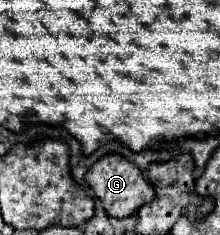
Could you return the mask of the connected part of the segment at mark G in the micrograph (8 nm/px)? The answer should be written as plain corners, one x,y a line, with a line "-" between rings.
119,154
103,156
97,164
93,164
93,168
85,174
85,182
95,192
95,196
101,200
107,216
113,216
113,218
133,216
143,204
149,204
153,200
153,196
155,196
153,186
143,176
143,172
135,164
131,164
129,160
119,156

